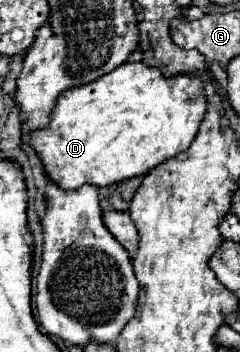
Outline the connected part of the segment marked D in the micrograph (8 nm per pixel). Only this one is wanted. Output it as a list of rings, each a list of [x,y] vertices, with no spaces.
[[[128,61],[92,83],[64,91],[56,101],[48,127],[32,133],[30,145],[42,159],[48,177],[58,187],[78,189],[84,183],[106,187],[136,175],[146,175],[158,163],[164,163],[164,159],[186,151],[200,127],[206,107],[204,83],[198,75],[178,73],[174,77],[162,77],[158,67]]]

